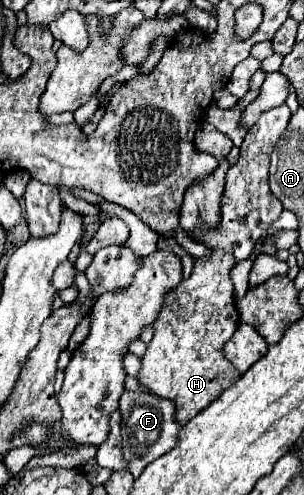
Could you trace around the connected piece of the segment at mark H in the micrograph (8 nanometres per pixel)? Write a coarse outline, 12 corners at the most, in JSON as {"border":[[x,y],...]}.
{"border":[[232,253],[164,297],[136,379],[188,423],[240,379]]}

